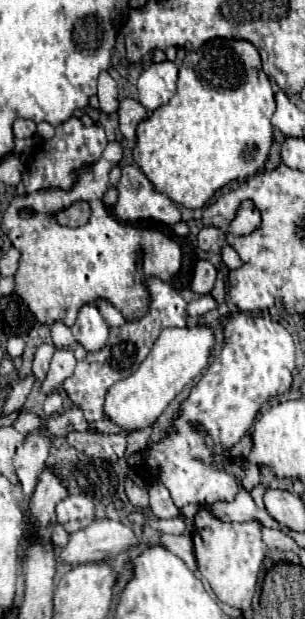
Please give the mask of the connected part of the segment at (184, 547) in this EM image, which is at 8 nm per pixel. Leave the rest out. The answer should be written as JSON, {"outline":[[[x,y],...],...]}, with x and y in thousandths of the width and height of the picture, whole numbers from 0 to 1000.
{"outline":[[[534,863],[528,866],[528,876],[548,889],[574,892],[574,898],[587,898],[613,918],[626,918],[633,924],[646,921],[646,911],[639,911],[639,895],[633,895],[633,872],[620,866],[561,866],[561,863]]]}

